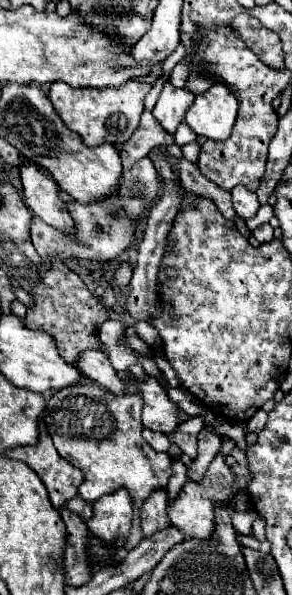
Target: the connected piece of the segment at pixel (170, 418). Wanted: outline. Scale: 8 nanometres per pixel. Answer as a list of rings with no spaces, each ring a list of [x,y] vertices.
[[[147,378],[145,382],[139,382],[139,392],[143,396],[143,426],[163,432],[163,434],[173,434],[175,428],[181,424],[181,408],[165,394],[163,386],[155,378]]]

